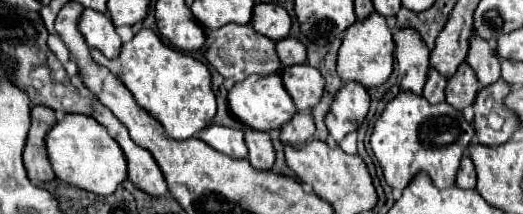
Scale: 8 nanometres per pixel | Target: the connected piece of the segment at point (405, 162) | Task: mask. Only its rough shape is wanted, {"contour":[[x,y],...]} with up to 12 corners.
{"contour":[[401,91],[371,149],[389,187],[455,185],[473,135],[455,107]]}

